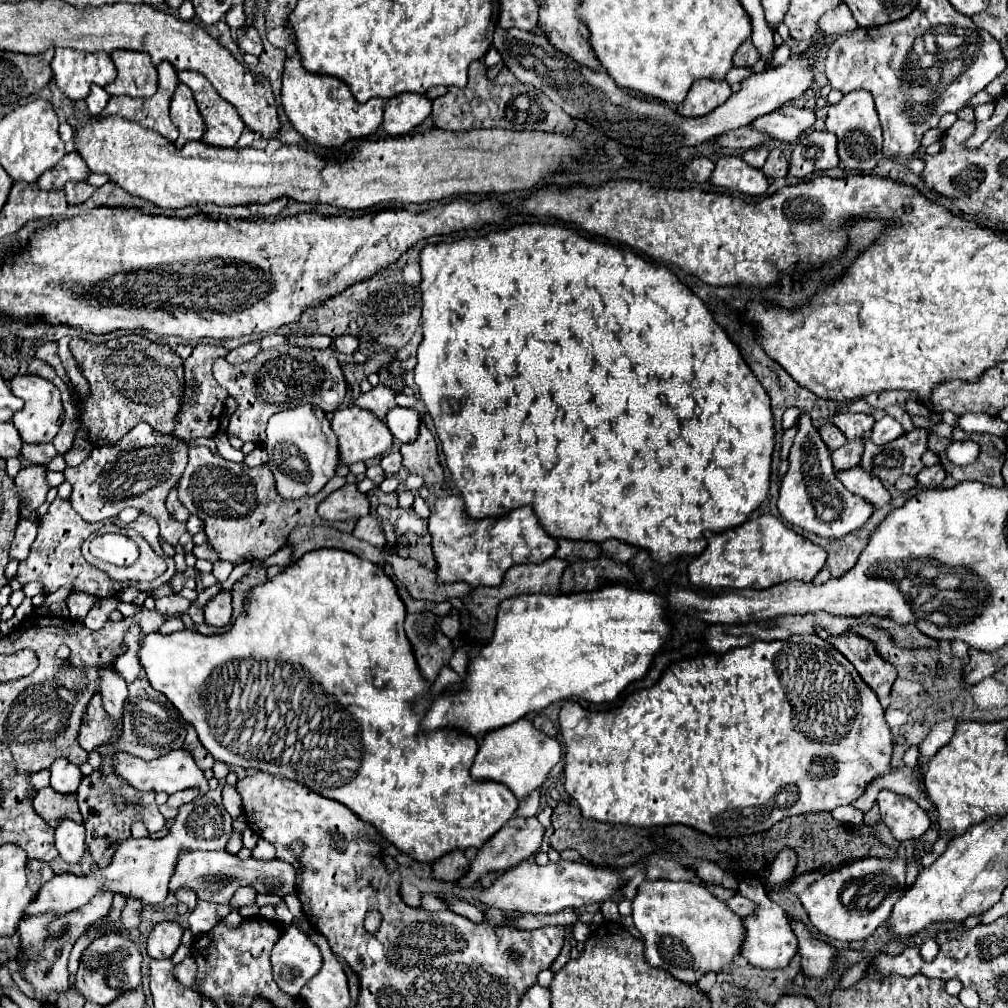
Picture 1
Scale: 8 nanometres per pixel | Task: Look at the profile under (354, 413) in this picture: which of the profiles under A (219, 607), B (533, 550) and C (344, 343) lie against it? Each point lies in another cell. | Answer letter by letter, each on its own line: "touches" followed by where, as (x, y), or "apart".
A: apart
B: apart
C: apart

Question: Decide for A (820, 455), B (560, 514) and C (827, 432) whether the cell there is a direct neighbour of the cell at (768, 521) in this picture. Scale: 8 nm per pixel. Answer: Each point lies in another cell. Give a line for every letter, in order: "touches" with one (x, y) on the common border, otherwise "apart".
A: touches (784, 521)
B: touches (719, 532)
C: apart

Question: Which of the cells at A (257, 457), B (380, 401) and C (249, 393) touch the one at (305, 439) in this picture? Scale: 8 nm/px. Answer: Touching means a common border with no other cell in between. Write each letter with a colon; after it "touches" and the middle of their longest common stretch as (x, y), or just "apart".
A: touches (267, 454)
B: apart
C: touches (288, 409)

